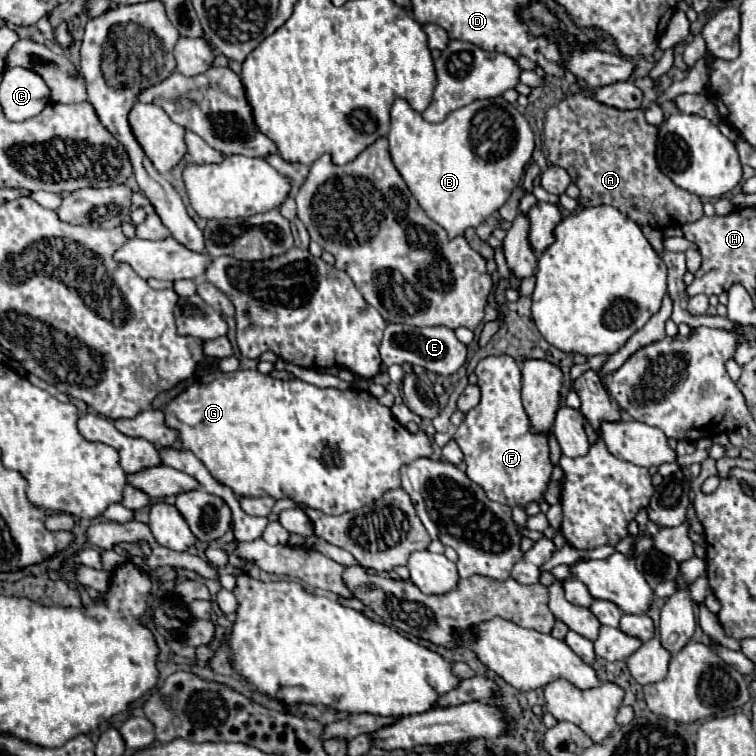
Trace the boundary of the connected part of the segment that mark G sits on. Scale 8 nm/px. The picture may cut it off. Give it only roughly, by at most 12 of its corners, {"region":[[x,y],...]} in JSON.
{"region":[[206,373],[164,409],[210,475],[328,515],[430,457],[368,391]]}

